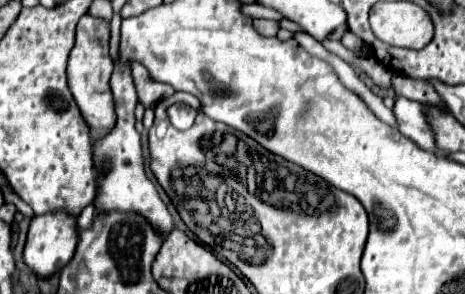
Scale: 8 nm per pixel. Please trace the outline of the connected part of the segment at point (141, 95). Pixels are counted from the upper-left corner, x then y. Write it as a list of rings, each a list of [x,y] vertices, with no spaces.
[[[132,61],[130,63],[130,69],[132,69],[132,79],[134,79],[134,85],[138,89],[138,99],[144,103],[144,107],[156,107],[156,103],[164,97],[170,97],[174,95],[176,91],[166,85],[166,83],[156,83],[150,79],[146,67],[138,61]]]

